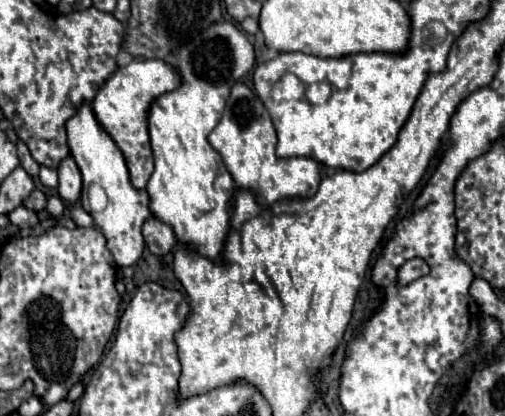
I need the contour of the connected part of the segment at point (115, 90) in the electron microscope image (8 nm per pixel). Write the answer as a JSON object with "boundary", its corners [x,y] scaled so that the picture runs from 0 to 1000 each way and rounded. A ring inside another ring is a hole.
{"boundary":[[[277,142],[261,147],[250,161],[234,161],[218,190],[210,190],[206,209],[198,209],[194,228],[182,243],[182,267],[202,310],[226,334],[234,358],[242,363],[257,435],[269,454],[285,454],[301,421],[301,358],[293,329],[293,257],[305,233],[341,219],[352,209],[349,171],[321,142]]]}

